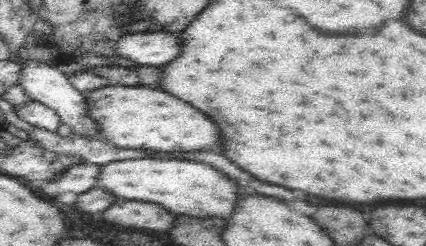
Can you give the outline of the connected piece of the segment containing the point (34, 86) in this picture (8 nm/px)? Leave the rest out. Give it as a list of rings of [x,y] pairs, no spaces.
[[[36,59],[20,60],[20,71],[16,80],[16,86],[23,90],[29,101],[39,102],[47,108],[55,111],[60,122],[87,137],[98,137],[96,124],[86,117],[86,104],[81,92],[74,88],[65,73],[59,70],[57,63],[39,61]]]

